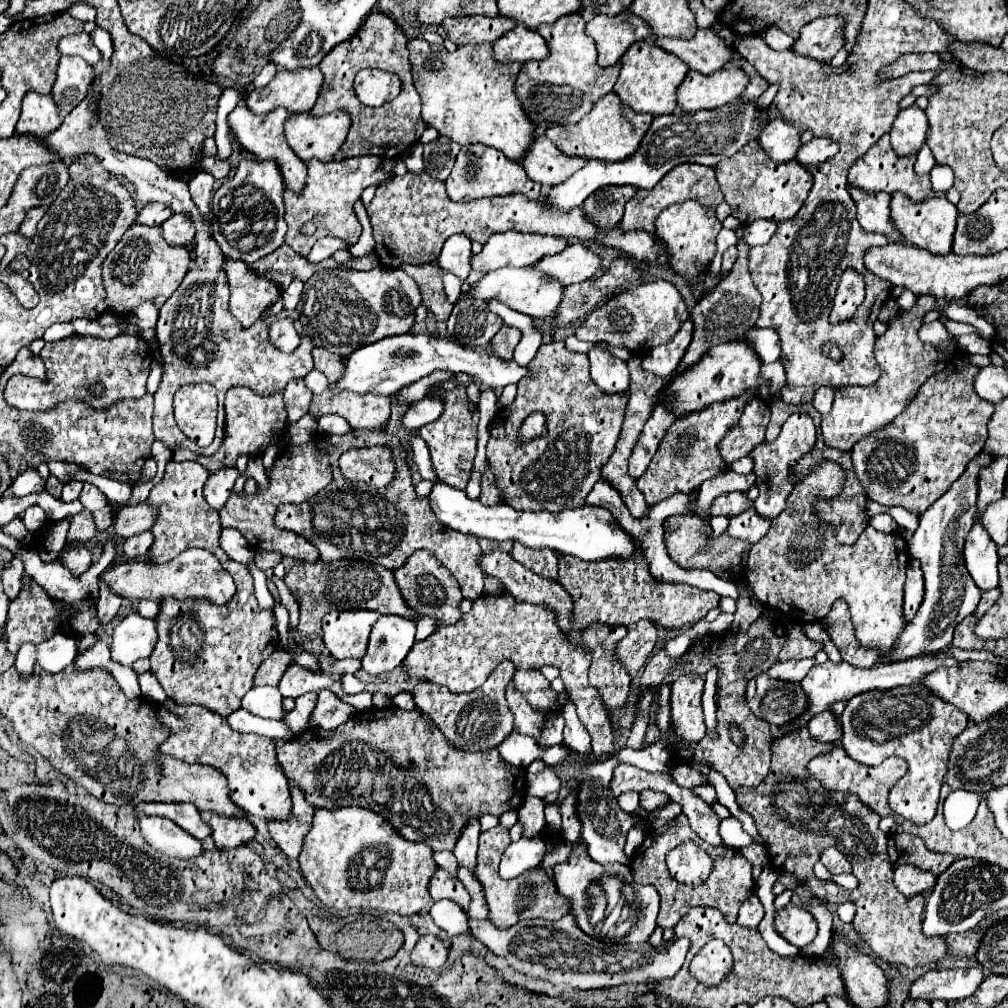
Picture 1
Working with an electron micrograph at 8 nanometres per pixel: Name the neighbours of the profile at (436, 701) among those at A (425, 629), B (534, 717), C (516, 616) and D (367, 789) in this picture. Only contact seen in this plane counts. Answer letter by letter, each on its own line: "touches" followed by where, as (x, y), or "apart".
A: apart
B: touches (508, 705)
C: touches (472, 689)
D: touches (457, 747)

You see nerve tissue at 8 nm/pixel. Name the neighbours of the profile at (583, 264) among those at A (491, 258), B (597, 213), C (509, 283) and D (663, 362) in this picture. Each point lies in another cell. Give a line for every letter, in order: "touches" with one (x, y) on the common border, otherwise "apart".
A: touches (549, 254)
B: apart
C: touches (549, 276)
D: apart

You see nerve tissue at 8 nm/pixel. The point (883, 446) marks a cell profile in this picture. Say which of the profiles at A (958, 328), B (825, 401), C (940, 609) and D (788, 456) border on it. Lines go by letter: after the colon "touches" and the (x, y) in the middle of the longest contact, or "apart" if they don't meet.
A: apart
B: apart
C: touches (951, 484)
D: apart

